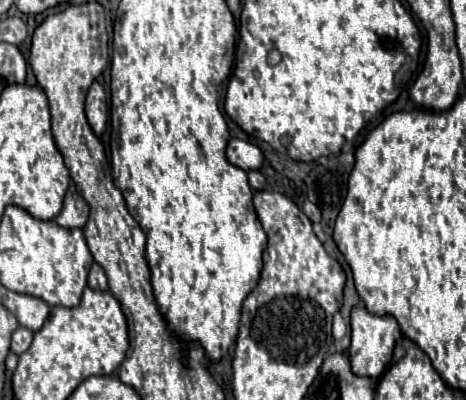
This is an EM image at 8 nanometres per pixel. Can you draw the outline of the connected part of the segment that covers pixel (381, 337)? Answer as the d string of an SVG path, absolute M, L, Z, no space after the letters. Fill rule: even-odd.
M354 306L350 312L350 326L352 326L352 346L350 346L352 372L374 380L380 378L384 374L384 368L388 368L388 360L392 358L392 348L396 340L400 338L398 322L390 314L376 316L370 314L364 306Z

